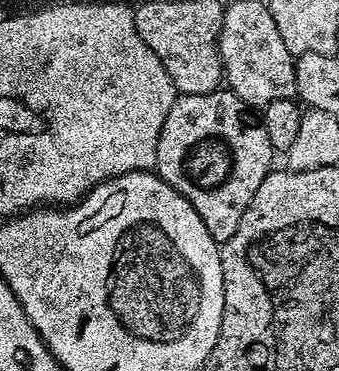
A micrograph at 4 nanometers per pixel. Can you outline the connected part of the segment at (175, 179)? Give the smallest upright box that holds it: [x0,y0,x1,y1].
[154,88,274,244]

